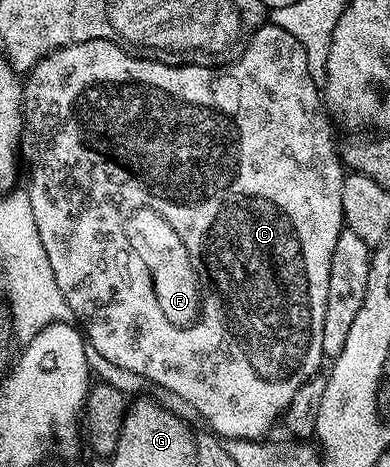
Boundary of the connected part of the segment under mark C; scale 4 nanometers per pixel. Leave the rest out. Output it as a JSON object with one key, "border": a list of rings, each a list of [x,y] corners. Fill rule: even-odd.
{"border":[[[272,22],[262,24],[261,28],[249,39],[249,43],[245,45],[243,51],[234,59],[233,63],[224,65],[220,70],[205,68],[202,64],[164,64],[158,60],[144,59],[126,50],[120,44],[113,44],[110,40],[88,40],[87,42],[79,42],[66,48],[59,48],[55,52],[50,52],[44,60],[39,61],[24,77],[23,131],[20,151],[23,153],[24,163],[25,160],[29,163],[29,185],[27,185],[27,191],[31,198],[31,214],[35,214],[35,226],[49,228],[51,226],[53,208],[61,208],[63,188],[75,186],[77,182],[81,184],[81,204],[77,204],[77,220],[55,220],[55,236],[39,236],[39,239],[43,242],[43,250],[47,250],[47,262],[51,262],[51,270],[55,274],[55,282],[59,282],[59,290],[63,290],[63,298],[67,298],[67,306],[72,310],[74,317],[78,321],[81,319],[82,325],[80,324],[80,327],[83,329],[83,335],[88,347],[103,358],[107,358],[107,362],[116,362],[123,370],[131,370],[131,374],[144,376],[150,385],[158,384],[159,387],[166,388],[171,395],[178,396],[183,403],[190,404],[210,424],[206,425],[216,435],[224,439],[264,441],[270,435],[268,432],[272,430],[273,423],[277,419],[278,423],[286,415],[289,403],[295,398],[299,386],[303,386],[312,376],[318,375],[322,371],[321,363],[326,359],[323,354],[323,310],[327,310],[327,278],[331,278],[331,254],[335,254],[335,242],[339,242],[339,234],[341,229],[345,227],[345,219],[343,218],[343,182],[347,172],[341,163],[338,141],[336,139],[333,141],[332,122],[334,123],[323,103],[319,85],[311,78],[311,74],[307,70],[307,54],[303,50],[303,46],[299,46],[299,41],[292,34],[287,34],[287,30],[275,26]],[[139,212],[153,212],[157,218],[161,218],[171,228],[171,232],[175,236],[181,236],[179,242],[181,242],[181,246],[185,250],[189,266],[199,268],[199,274],[201,274],[201,288],[205,288],[201,324],[197,328],[193,328],[193,330],[179,332],[179,336],[157,336],[157,324],[163,324],[165,320],[159,320],[159,316],[155,320],[149,320],[149,316],[143,316],[143,304],[133,304],[133,286],[127,286],[131,282],[141,280],[141,268],[123,268],[123,258],[125,258],[125,246],[123,244],[131,244],[129,226],[131,226],[131,220]]]}

